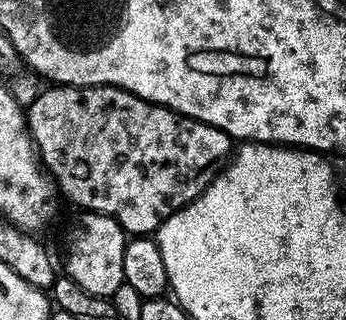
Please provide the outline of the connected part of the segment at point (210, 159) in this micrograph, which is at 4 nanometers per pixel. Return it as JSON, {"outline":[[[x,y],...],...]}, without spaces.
{"outline":[[[54,84],[49,88],[51,90],[43,89],[39,92],[34,102],[30,106],[25,107],[24,110],[26,127],[30,130],[30,138],[34,142],[34,149],[37,150],[46,173],[54,179],[57,193],[65,201],[67,198],[72,205],[79,206],[79,211],[103,214],[112,220],[116,220],[122,225],[122,229],[126,231],[127,235],[153,235],[162,227],[164,220],[168,220],[168,216],[172,216],[177,210],[192,204],[192,200],[199,198],[212,184],[212,180],[216,175],[226,169],[226,164],[232,157],[232,139],[229,134],[226,134],[220,128],[216,128],[212,124],[204,124],[195,118],[186,118],[182,114],[177,114],[174,110],[169,110],[166,106],[144,100],[140,96],[136,96],[119,86],[68,86],[65,84]]]}

